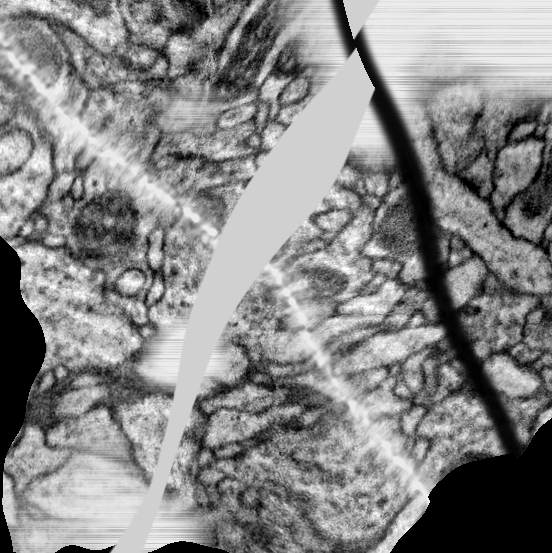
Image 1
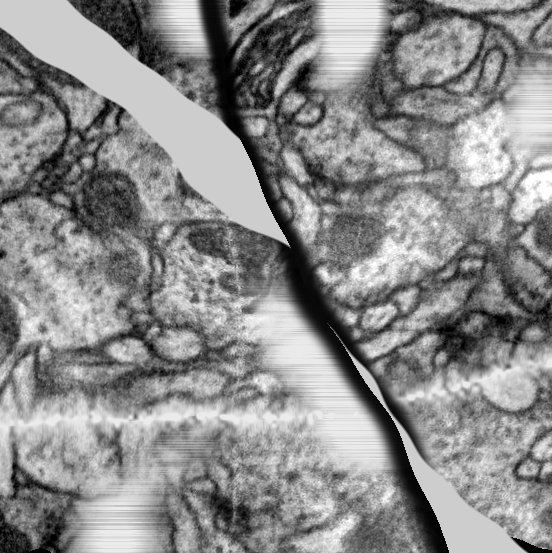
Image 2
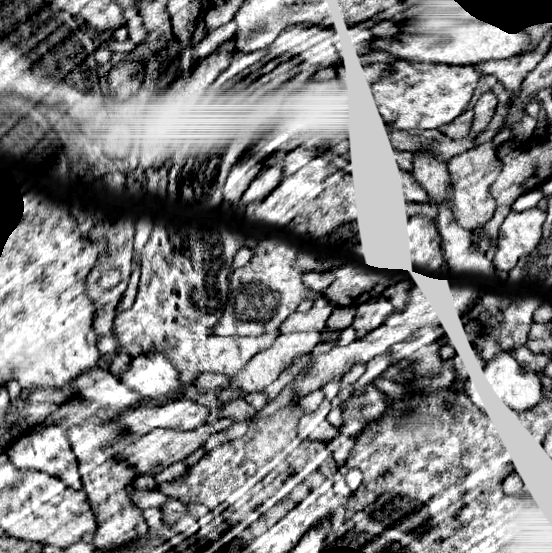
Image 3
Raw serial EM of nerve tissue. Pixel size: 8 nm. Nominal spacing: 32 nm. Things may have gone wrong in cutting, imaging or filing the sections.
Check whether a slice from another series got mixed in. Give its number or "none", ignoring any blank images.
none

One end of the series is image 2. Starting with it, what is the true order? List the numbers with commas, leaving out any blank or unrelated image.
2, 3, 1

